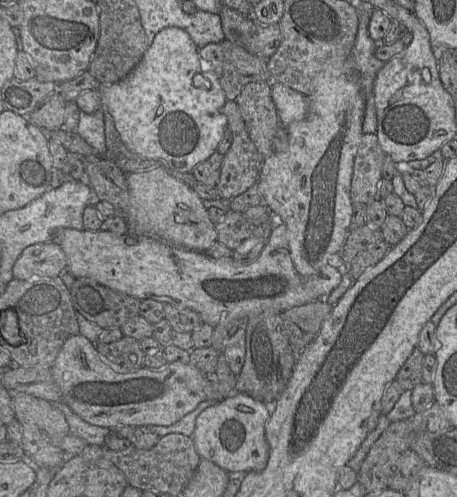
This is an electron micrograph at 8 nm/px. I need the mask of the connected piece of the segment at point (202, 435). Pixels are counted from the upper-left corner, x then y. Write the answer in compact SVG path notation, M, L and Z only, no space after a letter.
M238 393L203 410L196 418L192 435L201 459L209 460L227 472L261 471L269 459L265 427L271 414L266 405L246 394Z

